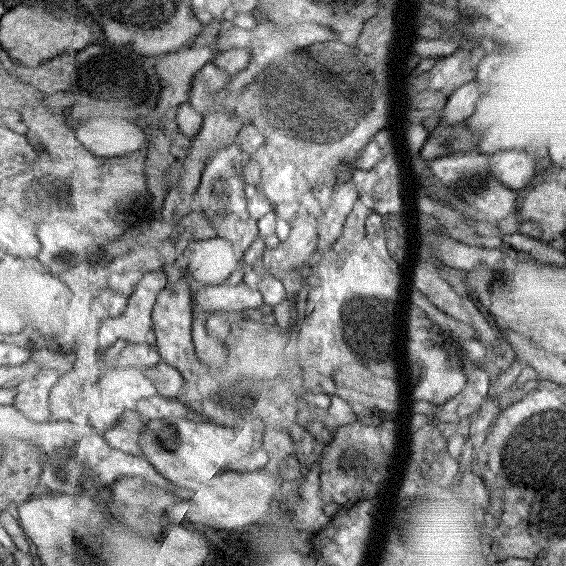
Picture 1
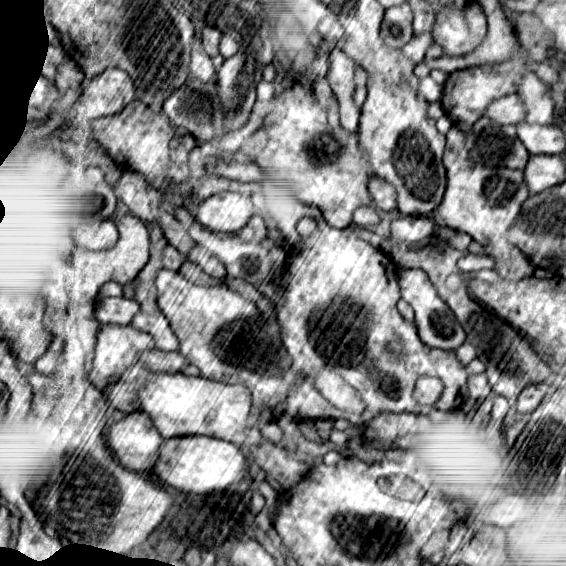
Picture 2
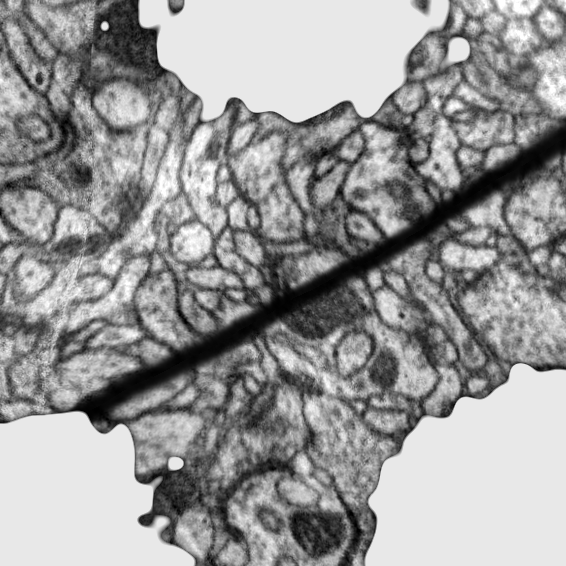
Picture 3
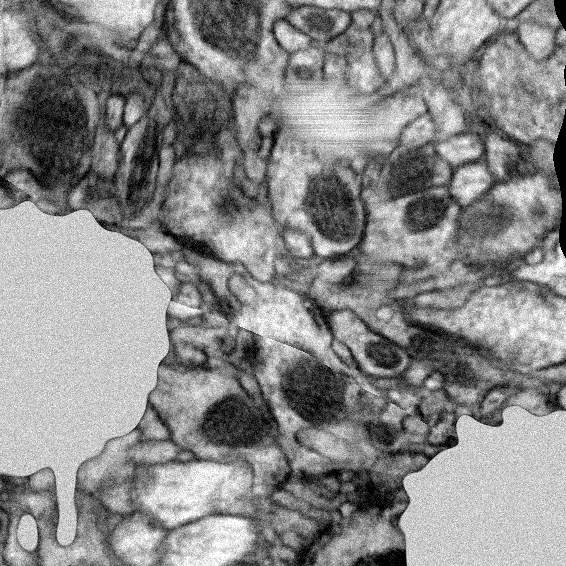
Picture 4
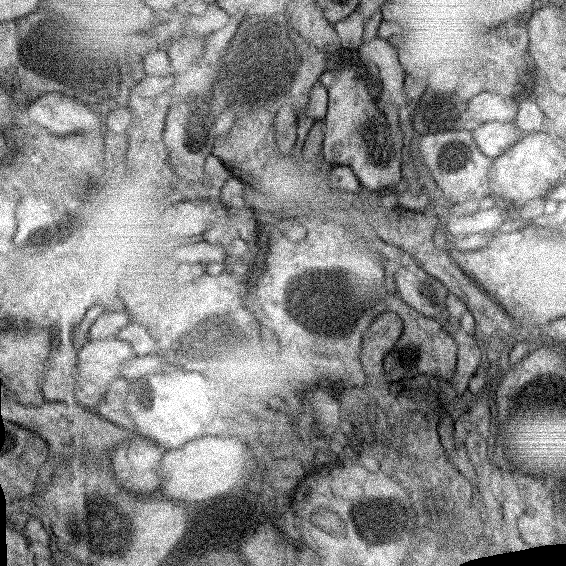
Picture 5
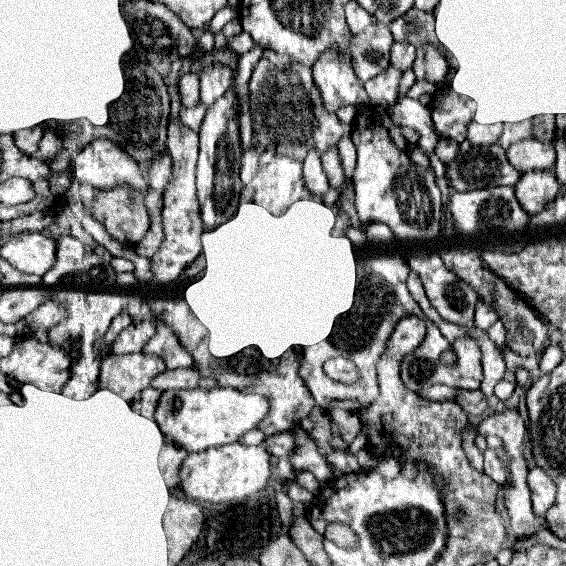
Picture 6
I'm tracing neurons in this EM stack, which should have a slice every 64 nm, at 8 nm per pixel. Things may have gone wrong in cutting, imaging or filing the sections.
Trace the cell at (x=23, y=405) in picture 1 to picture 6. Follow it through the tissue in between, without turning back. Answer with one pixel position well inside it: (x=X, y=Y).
(x=40, y=372)

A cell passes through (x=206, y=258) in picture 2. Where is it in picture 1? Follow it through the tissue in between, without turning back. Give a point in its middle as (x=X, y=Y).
(x=219, y=328)

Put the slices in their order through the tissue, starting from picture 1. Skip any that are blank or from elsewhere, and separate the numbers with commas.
1, 3, 5, 6, 4, 2

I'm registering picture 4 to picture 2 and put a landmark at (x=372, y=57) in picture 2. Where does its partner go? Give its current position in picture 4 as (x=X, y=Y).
(x=278, y=103)

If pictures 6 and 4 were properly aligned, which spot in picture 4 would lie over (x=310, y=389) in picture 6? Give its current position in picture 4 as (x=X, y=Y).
(x=286, y=455)

